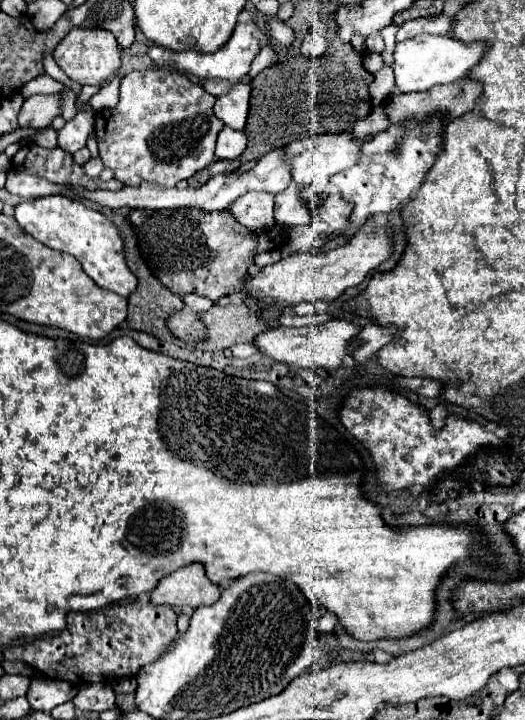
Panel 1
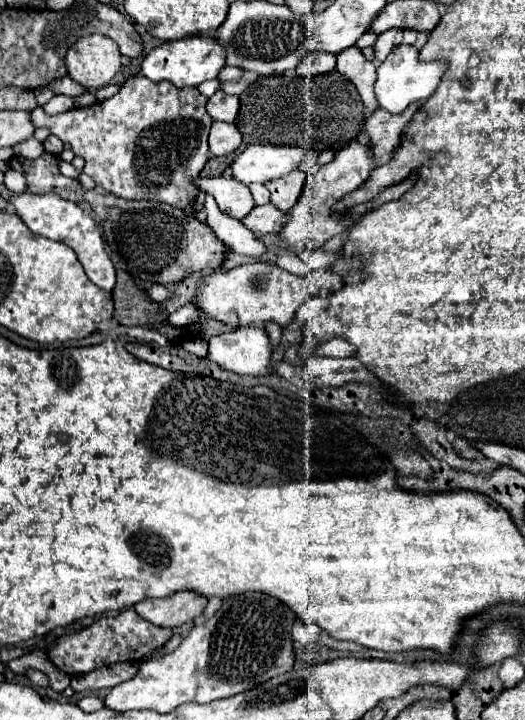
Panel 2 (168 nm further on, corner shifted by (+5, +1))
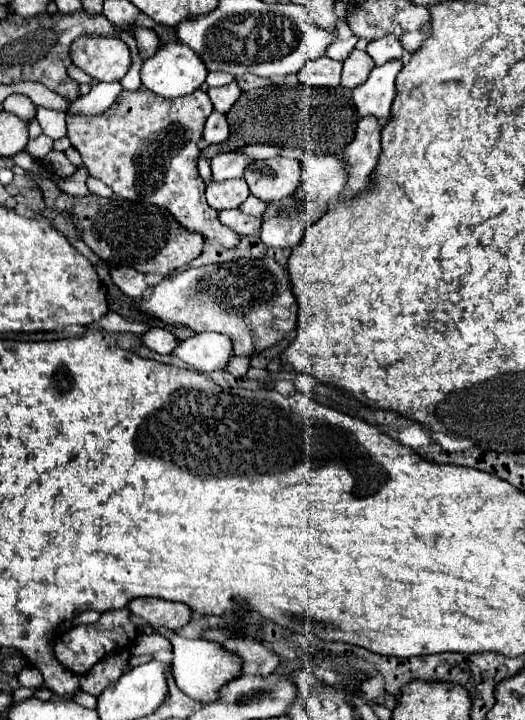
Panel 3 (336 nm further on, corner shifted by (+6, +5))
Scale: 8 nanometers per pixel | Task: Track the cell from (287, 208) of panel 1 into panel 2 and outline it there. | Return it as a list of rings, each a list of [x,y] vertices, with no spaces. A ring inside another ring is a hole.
[[[273,204],[255,206],[241,222],[257,236],[277,234],[283,228],[283,212],[279,212]]]

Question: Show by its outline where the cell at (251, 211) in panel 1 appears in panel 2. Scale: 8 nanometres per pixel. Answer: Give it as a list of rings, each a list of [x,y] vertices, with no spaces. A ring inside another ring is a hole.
[[[219,176],[219,178],[209,178],[209,180],[199,180],[199,188],[203,192],[211,192],[217,200],[217,206],[221,212],[241,220],[251,212],[255,206],[253,196],[245,184],[239,184],[231,180],[231,176]]]

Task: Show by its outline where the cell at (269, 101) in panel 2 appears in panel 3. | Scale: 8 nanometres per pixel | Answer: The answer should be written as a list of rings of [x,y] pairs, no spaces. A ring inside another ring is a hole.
[[[302,82],[266,86],[242,92],[240,100],[226,114],[230,138],[224,144],[214,144],[202,150],[202,158],[212,160],[216,154],[238,150],[246,144],[276,144],[280,148],[304,148],[312,154],[340,154],[354,138],[358,114],[350,96],[338,88],[310,88]]]

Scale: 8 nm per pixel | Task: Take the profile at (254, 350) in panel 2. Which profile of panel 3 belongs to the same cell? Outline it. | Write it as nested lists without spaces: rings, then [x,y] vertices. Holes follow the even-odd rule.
[[[202,332],[184,340],[174,350],[174,356],[190,364],[194,370],[208,374],[214,370],[226,370],[226,366],[234,358],[232,348],[234,346],[228,336],[222,336],[218,332]]]

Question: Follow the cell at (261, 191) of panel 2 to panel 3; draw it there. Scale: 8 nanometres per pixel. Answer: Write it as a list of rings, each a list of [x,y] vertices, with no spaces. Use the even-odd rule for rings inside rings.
[[[250,196],[250,198],[248,198],[244,204],[242,204],[242,210],[244,210],[246,214],[260,216],[260,214],[264,214],[264,212],[266,212],[266,202],[258,200],[256,196]]]

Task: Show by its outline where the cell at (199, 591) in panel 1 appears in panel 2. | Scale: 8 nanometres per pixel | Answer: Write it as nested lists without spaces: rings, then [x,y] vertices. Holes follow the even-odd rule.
[[[177,592],[169,598],[147,598],[135,604],[135,612],[163,628],[177,628],[195,620],[207,604],[205,596],[195,596],[193,592]]]

